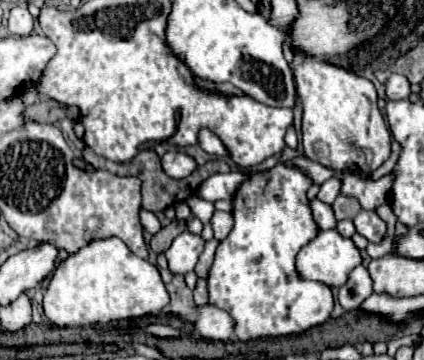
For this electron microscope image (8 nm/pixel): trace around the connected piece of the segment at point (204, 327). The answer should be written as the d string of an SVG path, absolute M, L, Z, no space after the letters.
M210 304L196 306L196 308L198 308L198 318L194 322L194 328L202 338L228 340L232 336L234 324L232 324L232 318L224 310Z

